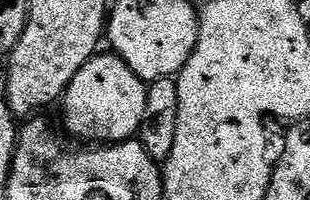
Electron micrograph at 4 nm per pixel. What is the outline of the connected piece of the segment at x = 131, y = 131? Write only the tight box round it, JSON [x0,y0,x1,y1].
[64,55,149,142]

